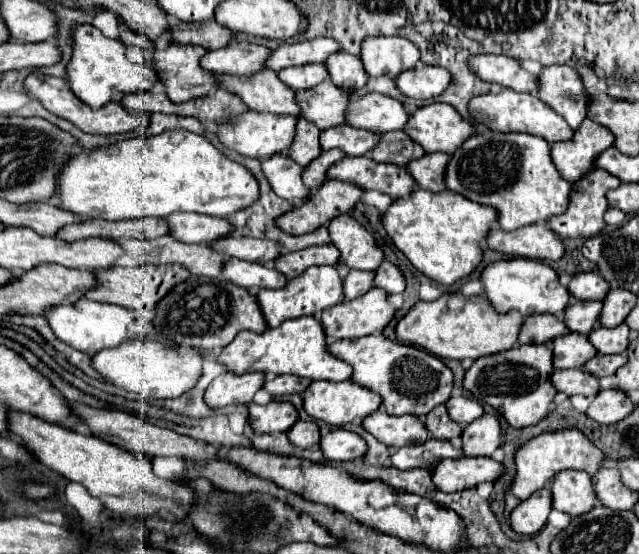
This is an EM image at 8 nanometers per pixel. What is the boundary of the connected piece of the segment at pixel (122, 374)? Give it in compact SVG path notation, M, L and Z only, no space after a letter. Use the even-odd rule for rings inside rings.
M128 340L118 348L106 348L92 356L92 366L112 384L136 392L142 398L176 398L190 390L202 374L200 350L188 346L166 346L150 340Z

